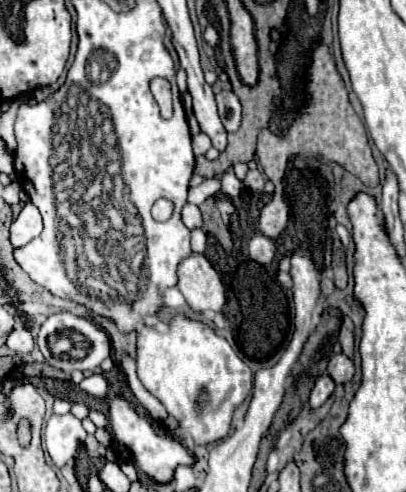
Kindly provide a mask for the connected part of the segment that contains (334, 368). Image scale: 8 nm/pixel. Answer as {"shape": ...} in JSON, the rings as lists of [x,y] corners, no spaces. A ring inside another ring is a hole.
{"shape":[[[341,352],[341,354],[333,354],[333,356],[329,358],[327,372],[329,372],[329,376],[331,376],[337,384],[345,384],[347,380],[351,380],[351,378],[353,378],[355,368],[353,368],[351,358],[349,358],[349,356],[345,356],[345,354]]]}

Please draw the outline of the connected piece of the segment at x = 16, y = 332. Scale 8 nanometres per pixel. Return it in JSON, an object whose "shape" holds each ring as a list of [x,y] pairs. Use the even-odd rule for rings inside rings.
{"shape":[[[17,326],[11,330],[9,338],[7,338],[7,346],[9,350],[13,350],[15,354],[27,354],[33,350],[35,342],[33,342],[33,336],[31,332],[25,328],[25,326]]]}

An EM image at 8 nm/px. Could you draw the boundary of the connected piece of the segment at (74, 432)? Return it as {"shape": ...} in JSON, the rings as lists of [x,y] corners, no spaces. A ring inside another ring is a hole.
{"shape":[[[53,414],[45,424],[45,444],[55,466],[65,466],[85,442],[85,428],[73,414]]]}

